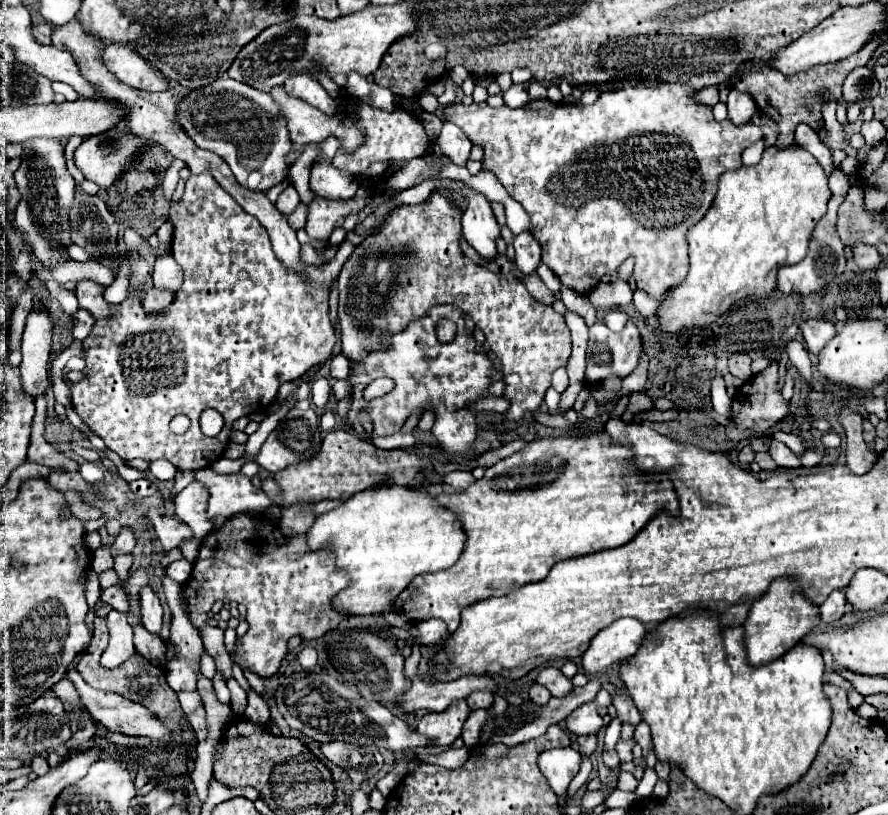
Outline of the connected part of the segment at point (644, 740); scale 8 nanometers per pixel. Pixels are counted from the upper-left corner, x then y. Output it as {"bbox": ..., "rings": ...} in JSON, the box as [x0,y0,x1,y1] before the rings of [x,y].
{"bbox":[634,721,652,759],"rings":[[[644,721],[636,727],[636,731],[634,731],[634,741],[642,747],[642,751],[644,751],[644,759],[646,759],[646,757],[648,757],[648,753],[650,753],[650,743],[652,743],[652,737],[650,737],[648,725],[646,725]]]}

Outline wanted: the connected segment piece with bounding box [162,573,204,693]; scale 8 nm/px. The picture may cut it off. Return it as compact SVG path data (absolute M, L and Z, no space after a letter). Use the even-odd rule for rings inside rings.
M166 573L162 575L162 587L164 587L164 597L166 597L166 603L170 607L170 613L172 613L172 625L170 625L170 643L176 647L178 651L178 657L174 661L168 661L166 663L166 681L168 685L172 687L172 691L180 693L180 691L194 691L196 689L196 673L198 673L198 667L200 667L200 651L204 651L204 645L202 645L202 639L200 639L200 633L196 631L196 627L192 625L190 621L190 615L188 615L188 605L186 605L186 599L184 599L184 589L180 583L172 581Z

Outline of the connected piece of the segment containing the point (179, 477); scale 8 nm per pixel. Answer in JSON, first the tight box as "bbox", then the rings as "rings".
{"bbox":[170,469,194,495],"rings":[[[178,469],[176,471],[176,477],[174,477],[174,481],[172,481],[172,489],[170,489],[170,493],[172,495],[178,495],[188,483],[192,483],[194,481],[194,471],[188,471],[188,469]]]}

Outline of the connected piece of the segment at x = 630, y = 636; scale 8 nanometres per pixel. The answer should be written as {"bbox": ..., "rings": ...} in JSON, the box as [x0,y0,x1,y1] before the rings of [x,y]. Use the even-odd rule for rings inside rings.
{"bbox":[582,617,646,673],"rings":[[[622,617],[604,627],[590,643],[582,657],[586,673],[600,673],[616,661],[628,661],[640,649],[646,637],[646,627],[638,619]]]}

